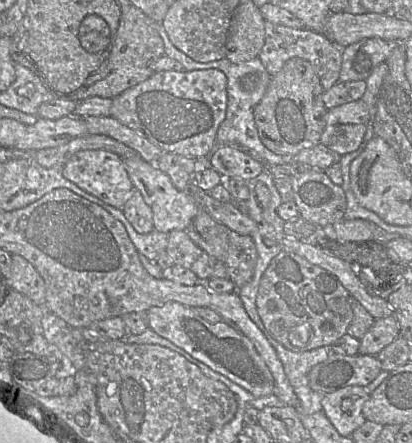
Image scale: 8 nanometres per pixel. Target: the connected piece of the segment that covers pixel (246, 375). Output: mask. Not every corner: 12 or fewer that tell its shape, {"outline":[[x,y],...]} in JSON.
{"outline":[[177,302],[146,311],[158,335],[244,388],[273,393],[253,343]]}

